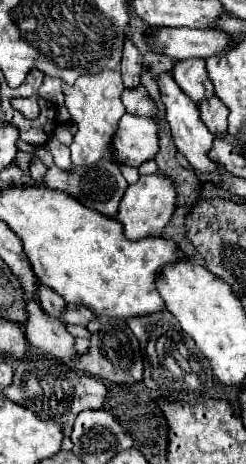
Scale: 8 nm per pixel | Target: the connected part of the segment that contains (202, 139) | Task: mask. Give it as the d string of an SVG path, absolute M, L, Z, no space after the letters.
M163 73L159 75L157 79L157 85L159 85L159 93L161 93L161 101L165 105L165 119L171 127L171 135L173 135L173 141L175 141L175 147L179 149L179 153L183 153L187 157L187 161L193 165L193 169L197 173L201 171L217 171L221 167L215 167L215 163L211 163L207 159L207 147L211 147L213 143L213 135L211 131L207 129L207 125L201 121L199 117L199 107L195 105L195 101L191 101L187 95L183 95L183 89L179 85L175 85L175 79L171 73Z

